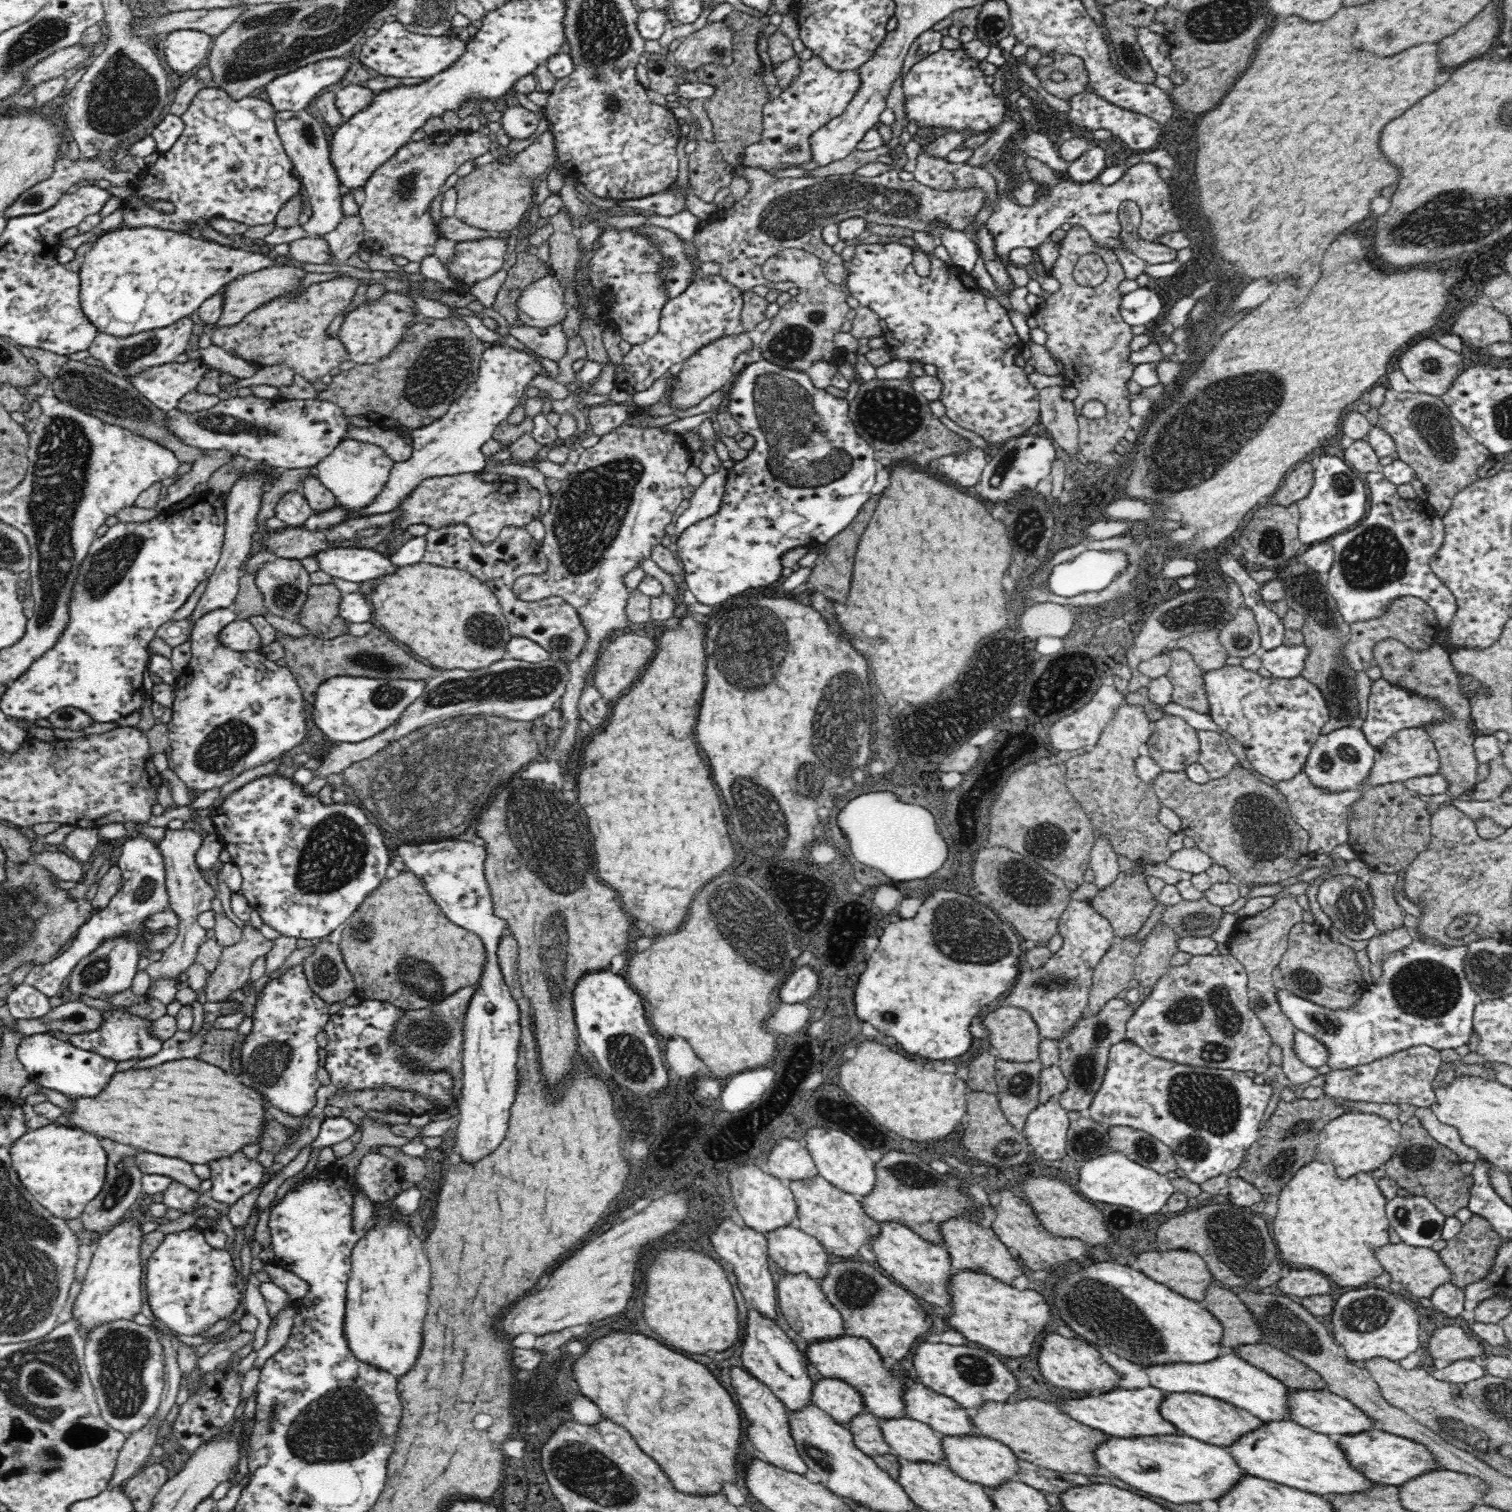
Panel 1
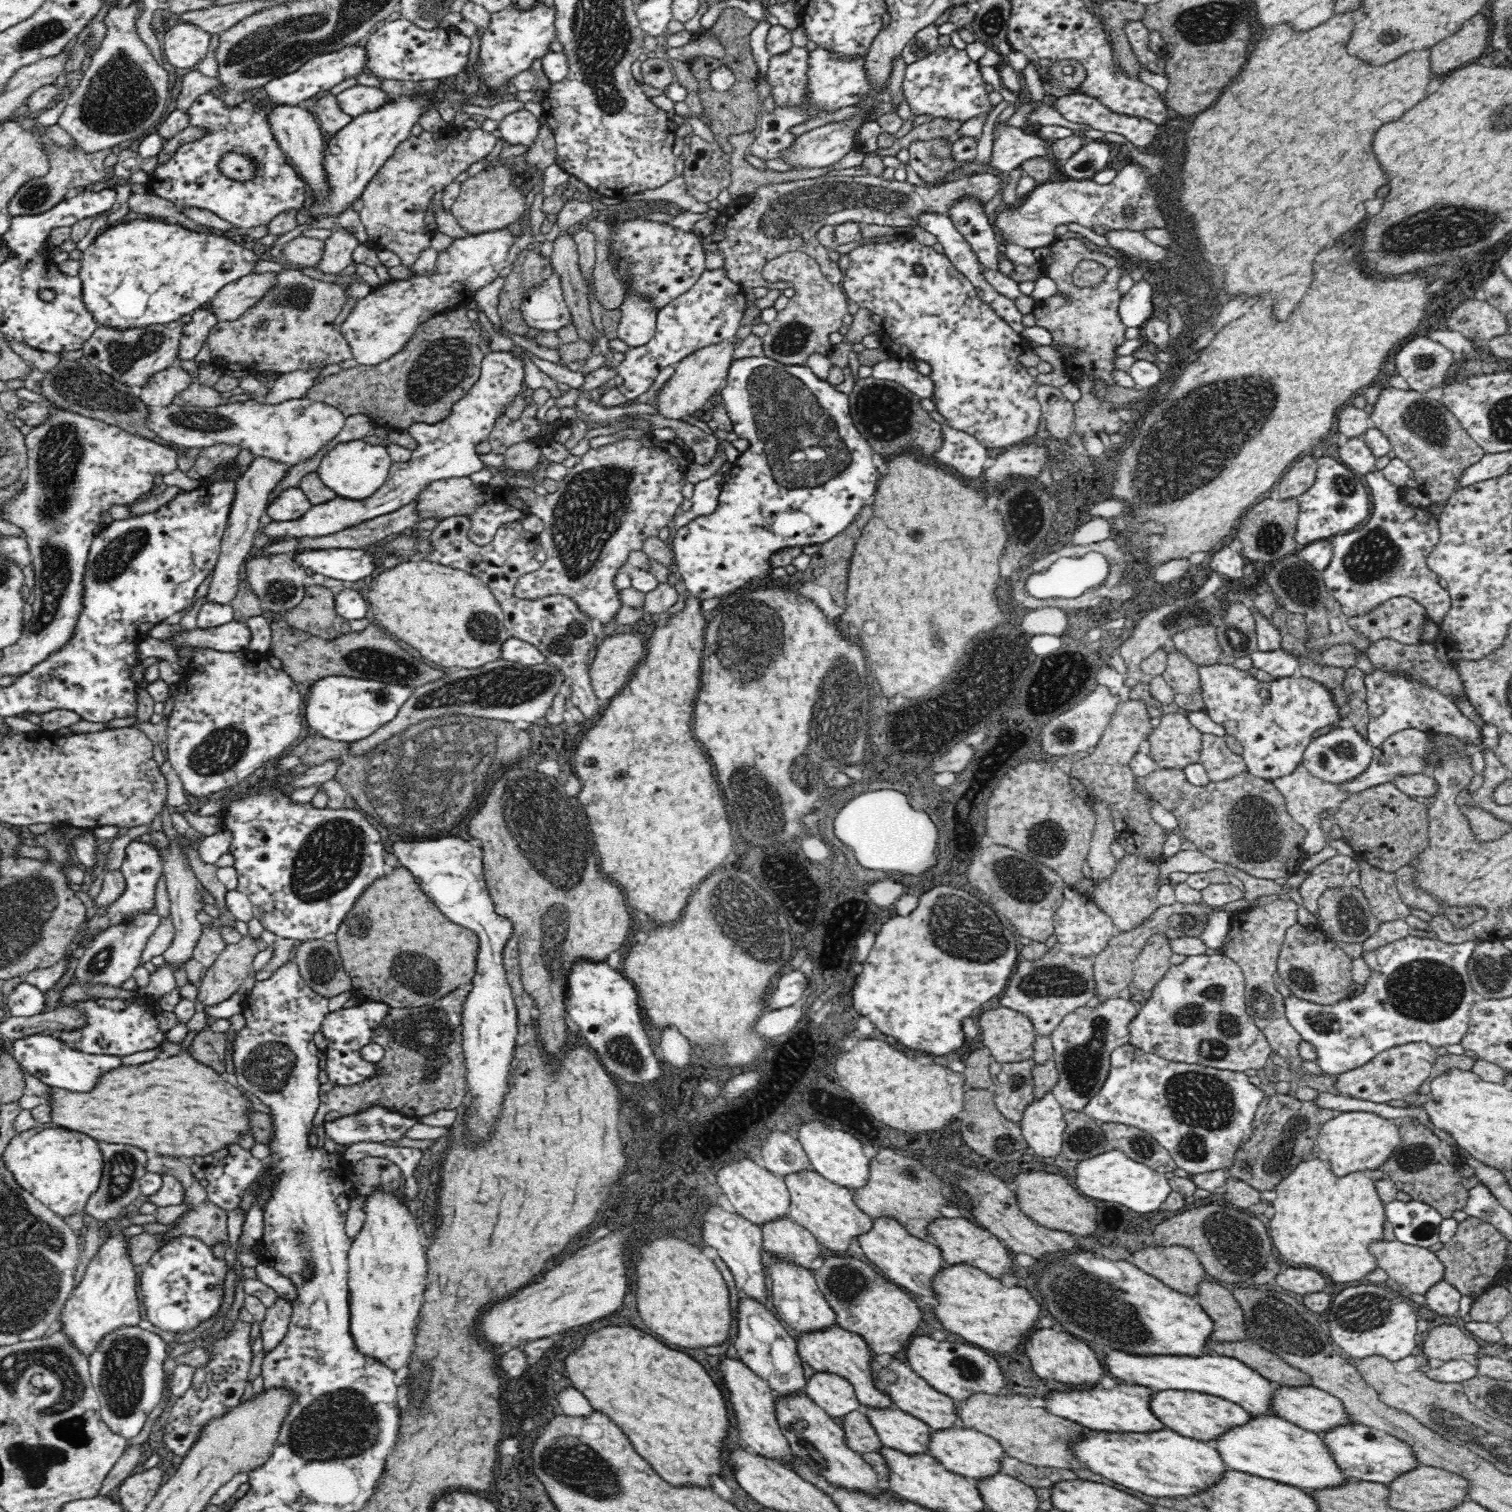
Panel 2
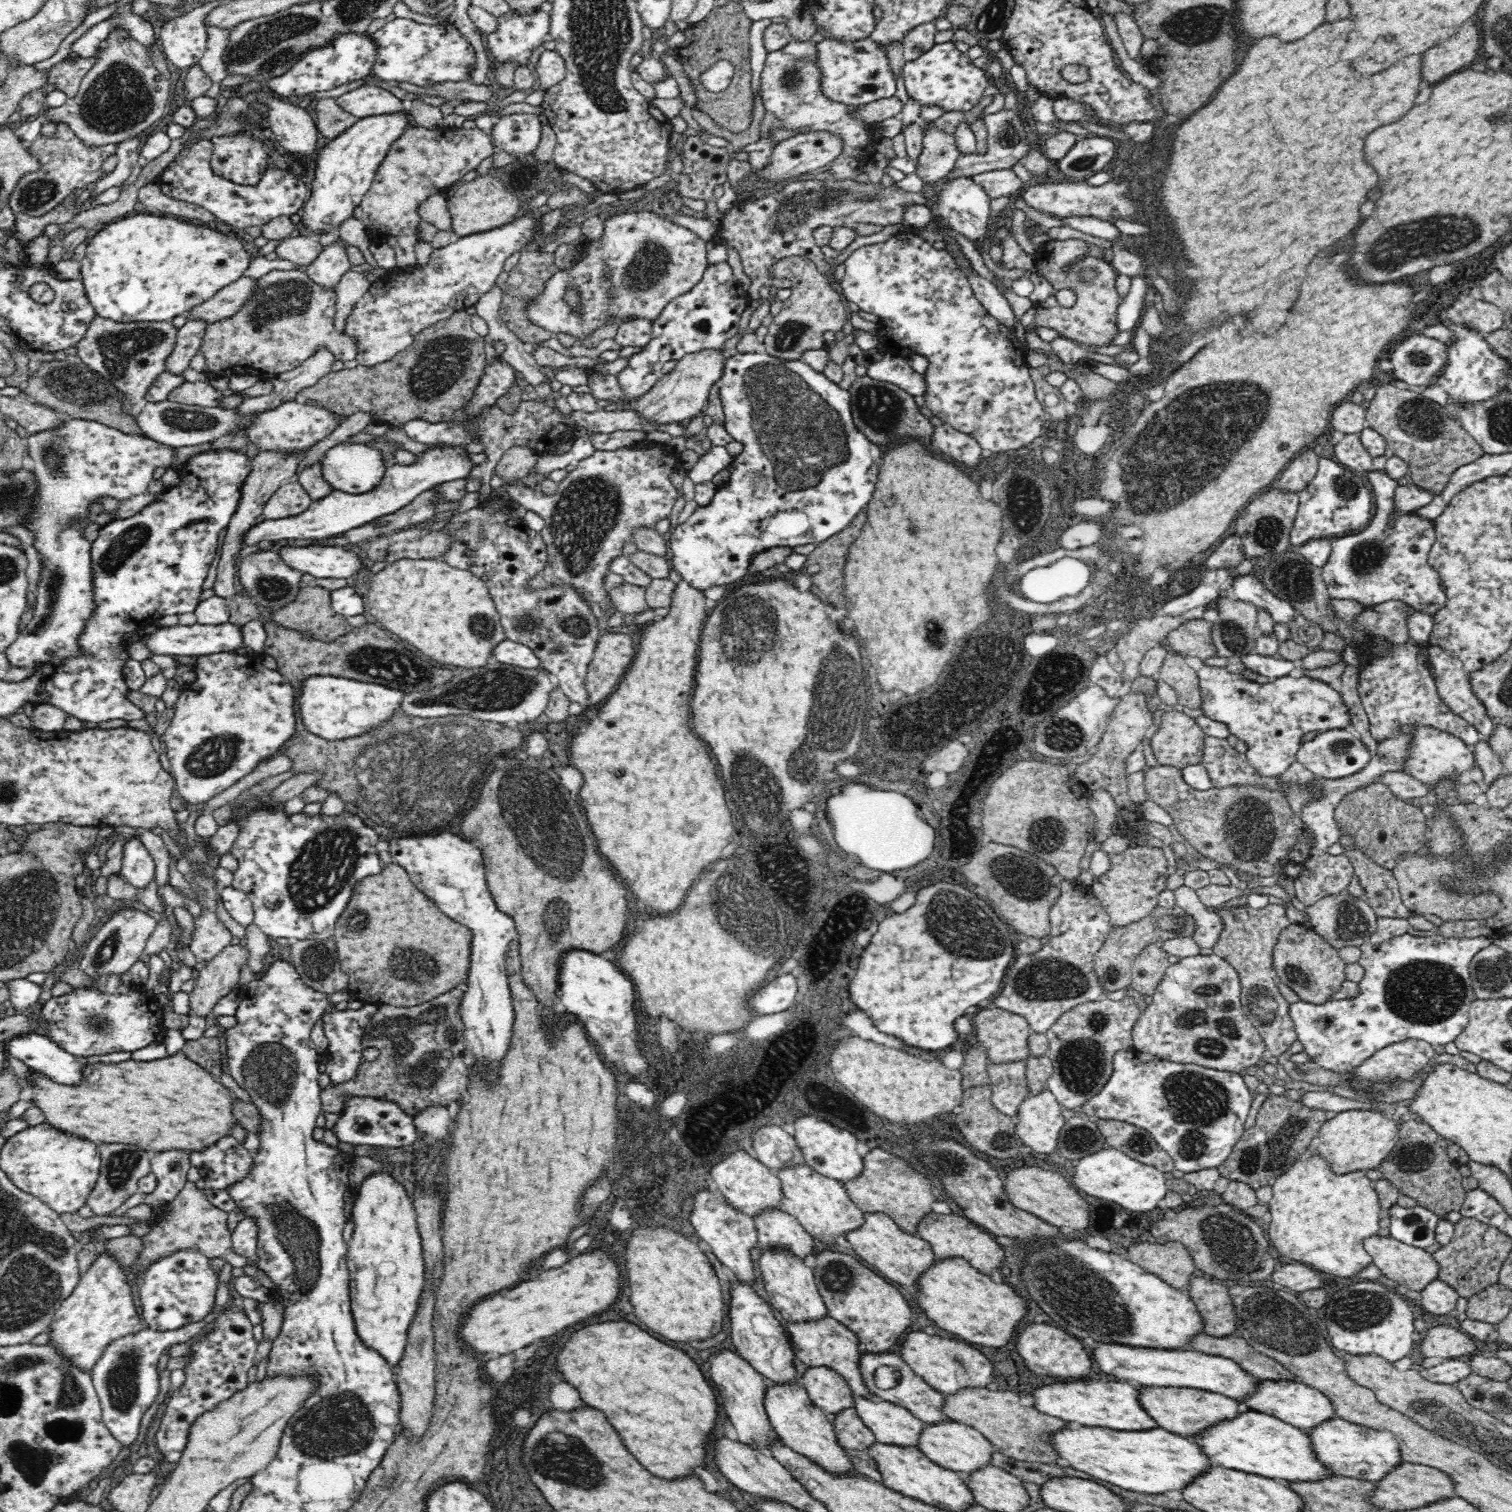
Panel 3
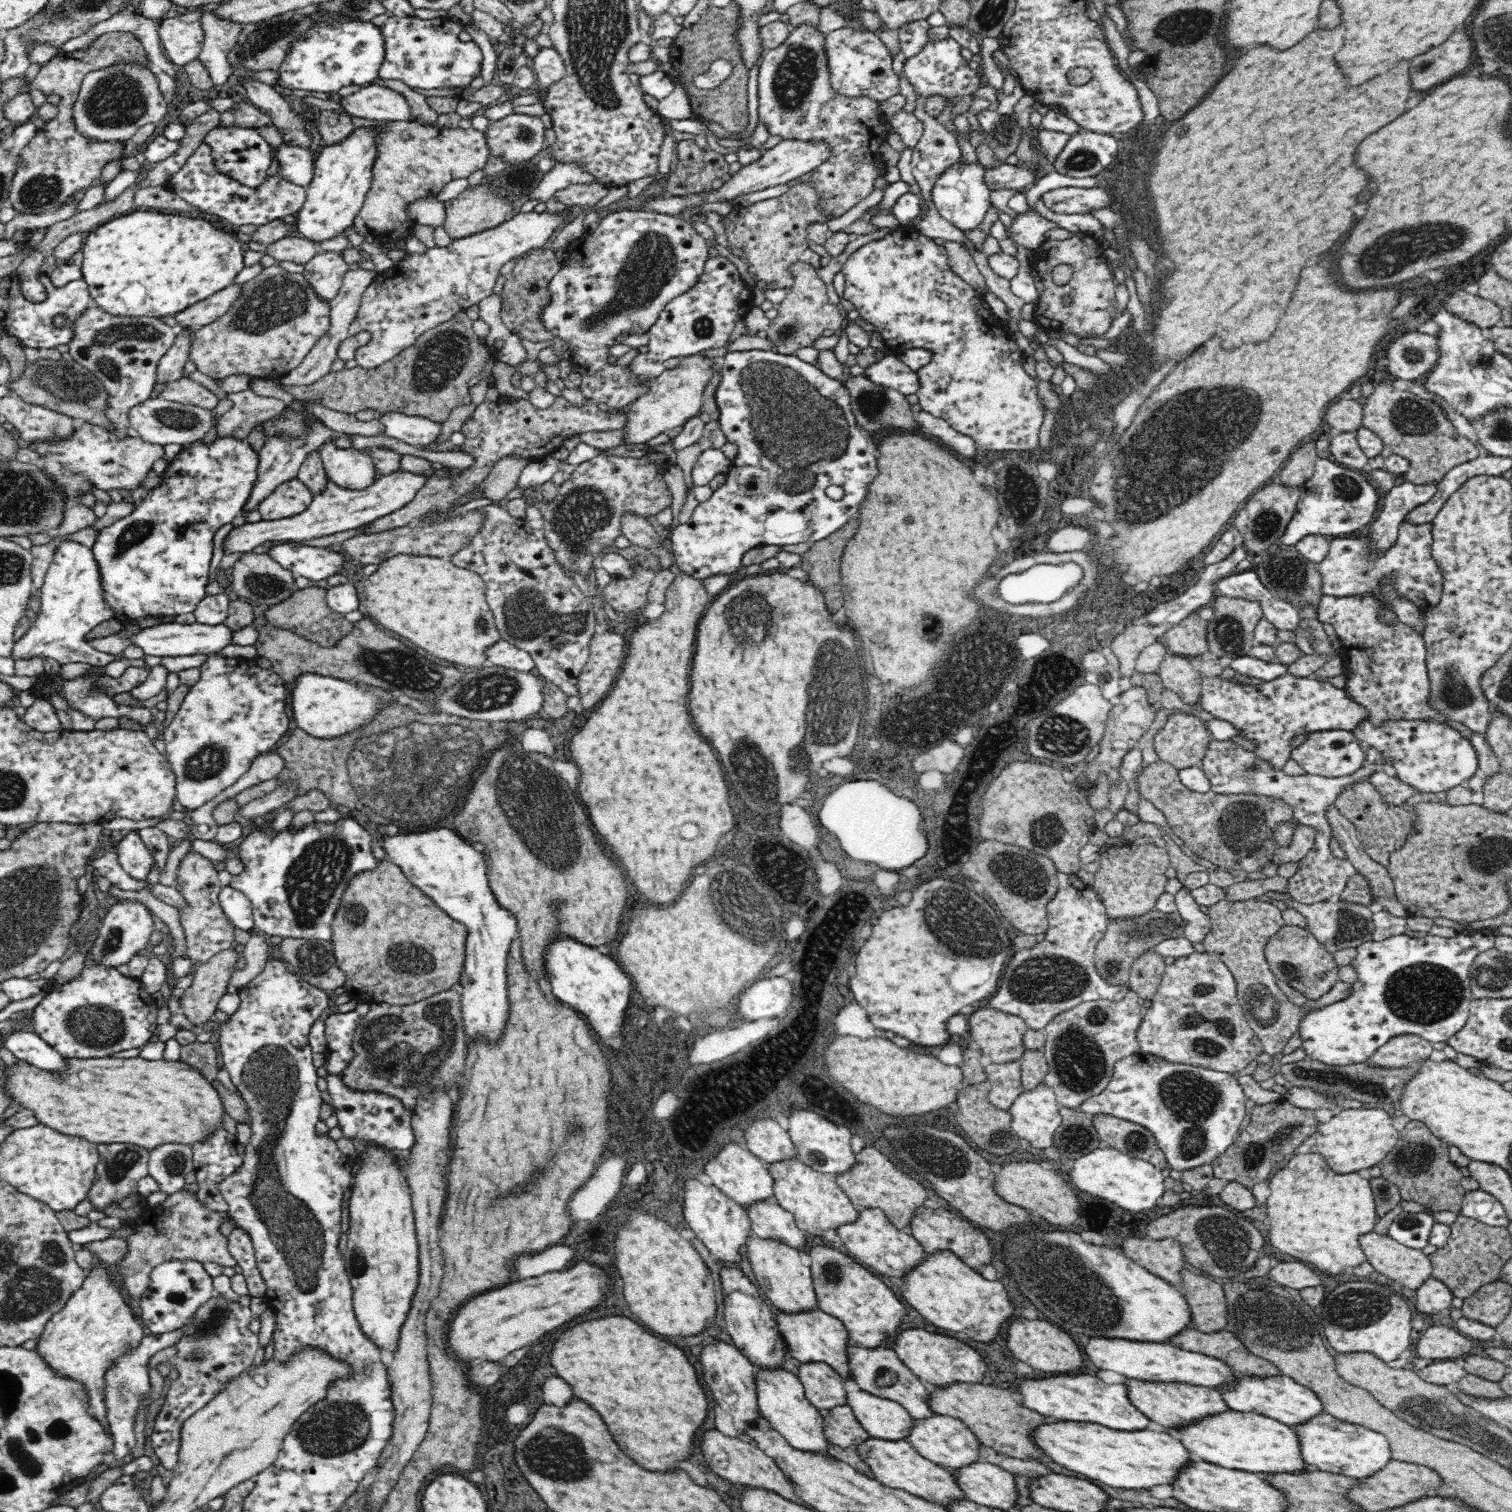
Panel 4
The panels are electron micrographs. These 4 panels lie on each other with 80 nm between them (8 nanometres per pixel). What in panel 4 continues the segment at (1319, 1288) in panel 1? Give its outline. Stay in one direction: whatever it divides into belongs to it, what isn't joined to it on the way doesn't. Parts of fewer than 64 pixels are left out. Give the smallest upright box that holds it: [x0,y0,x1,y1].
[1267,1260,1322,1290]

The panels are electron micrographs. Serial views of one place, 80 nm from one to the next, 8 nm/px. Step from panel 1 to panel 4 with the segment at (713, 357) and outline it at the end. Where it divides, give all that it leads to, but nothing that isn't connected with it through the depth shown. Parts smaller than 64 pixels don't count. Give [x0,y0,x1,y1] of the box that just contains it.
[624,353,716,444]

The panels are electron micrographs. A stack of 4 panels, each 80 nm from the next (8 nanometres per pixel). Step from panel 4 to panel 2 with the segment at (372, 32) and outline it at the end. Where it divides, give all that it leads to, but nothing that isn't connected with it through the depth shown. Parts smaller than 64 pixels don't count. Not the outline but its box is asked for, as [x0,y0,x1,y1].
[265,44,366,107]

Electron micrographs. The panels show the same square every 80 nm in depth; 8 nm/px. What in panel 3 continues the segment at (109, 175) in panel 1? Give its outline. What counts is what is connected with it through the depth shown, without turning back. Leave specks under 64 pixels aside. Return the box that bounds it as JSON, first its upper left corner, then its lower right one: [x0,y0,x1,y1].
[8,123,117,217]

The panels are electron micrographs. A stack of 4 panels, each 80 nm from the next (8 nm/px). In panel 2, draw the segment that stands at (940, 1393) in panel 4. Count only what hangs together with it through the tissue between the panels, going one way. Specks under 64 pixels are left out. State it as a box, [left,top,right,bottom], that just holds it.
[957,1394,1092,1471]

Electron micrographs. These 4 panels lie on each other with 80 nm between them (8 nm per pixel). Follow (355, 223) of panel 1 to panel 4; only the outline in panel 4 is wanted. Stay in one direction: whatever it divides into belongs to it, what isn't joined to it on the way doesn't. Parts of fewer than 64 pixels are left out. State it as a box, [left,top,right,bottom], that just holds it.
[303,250,348,300]

